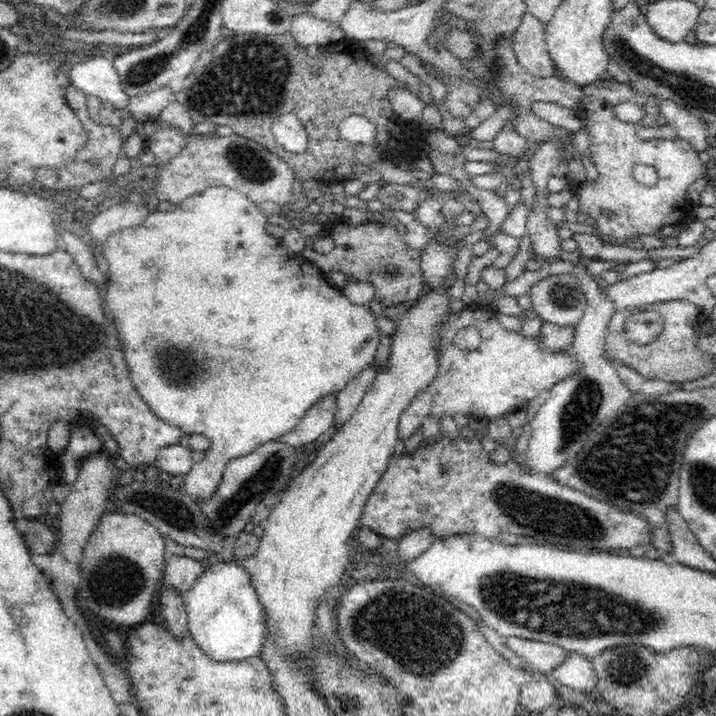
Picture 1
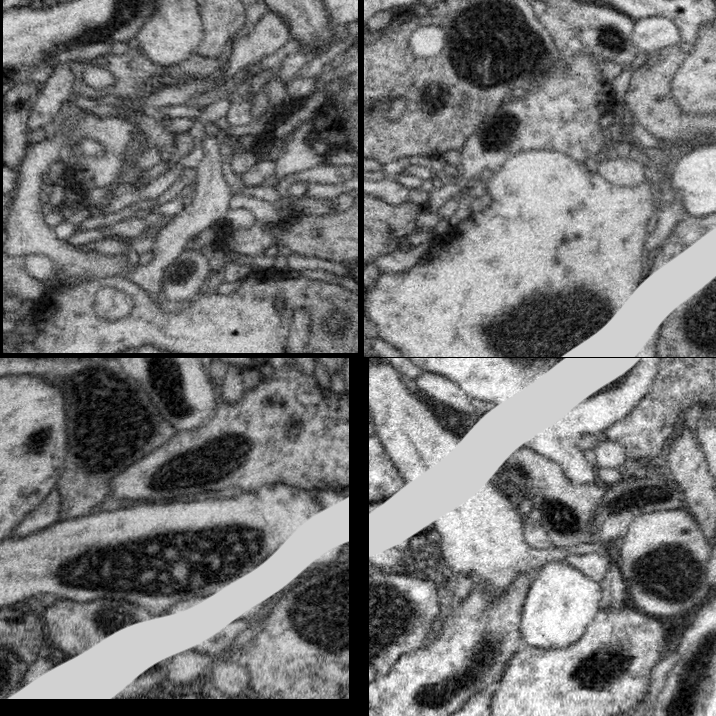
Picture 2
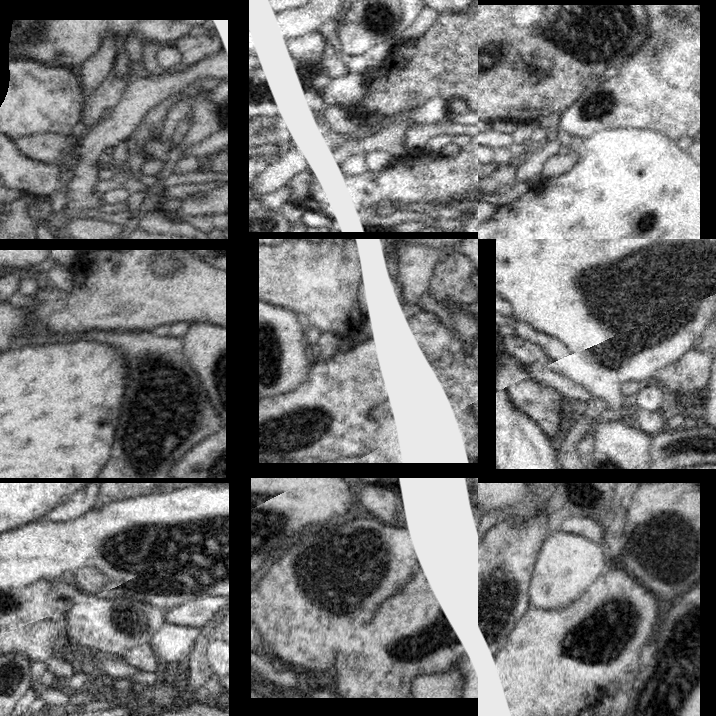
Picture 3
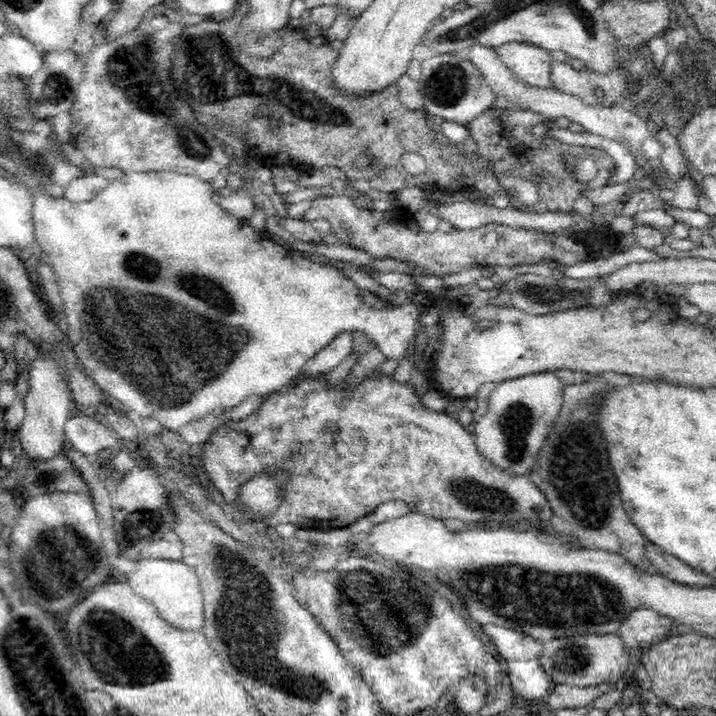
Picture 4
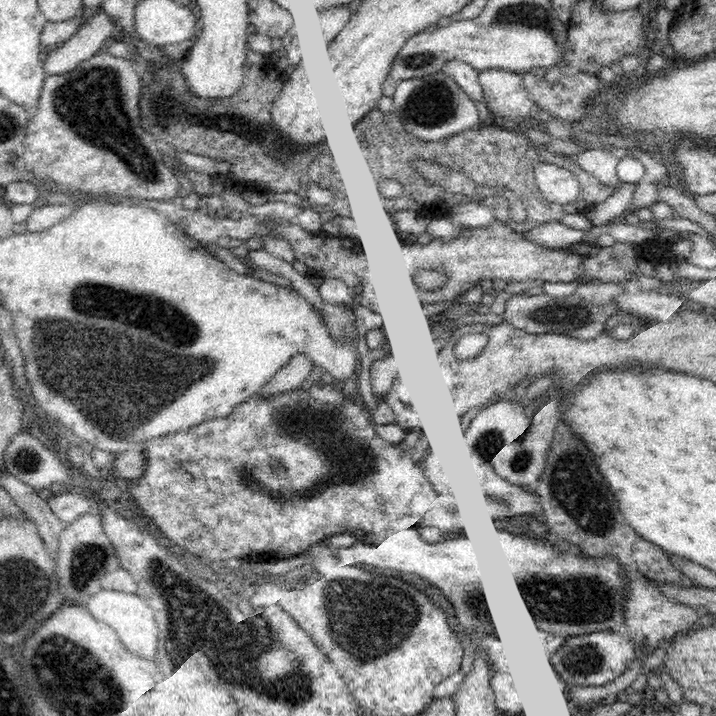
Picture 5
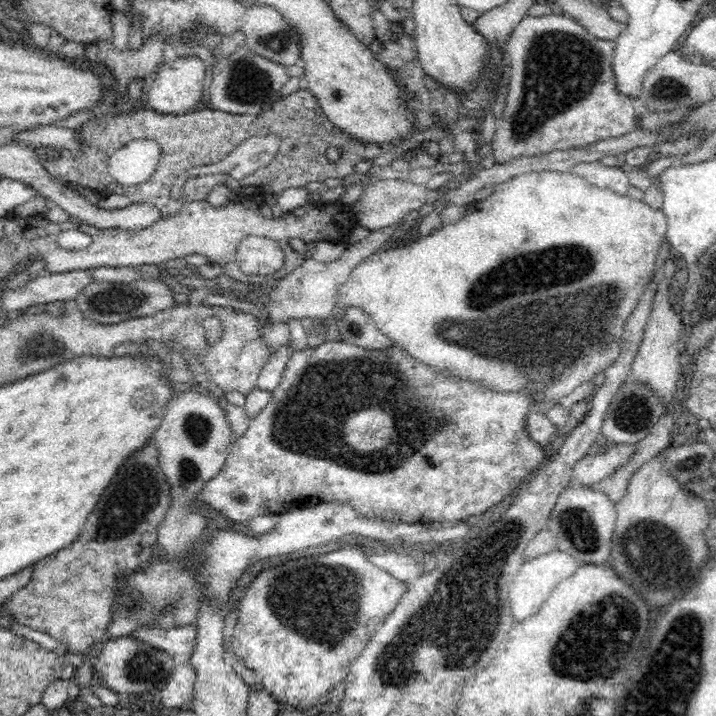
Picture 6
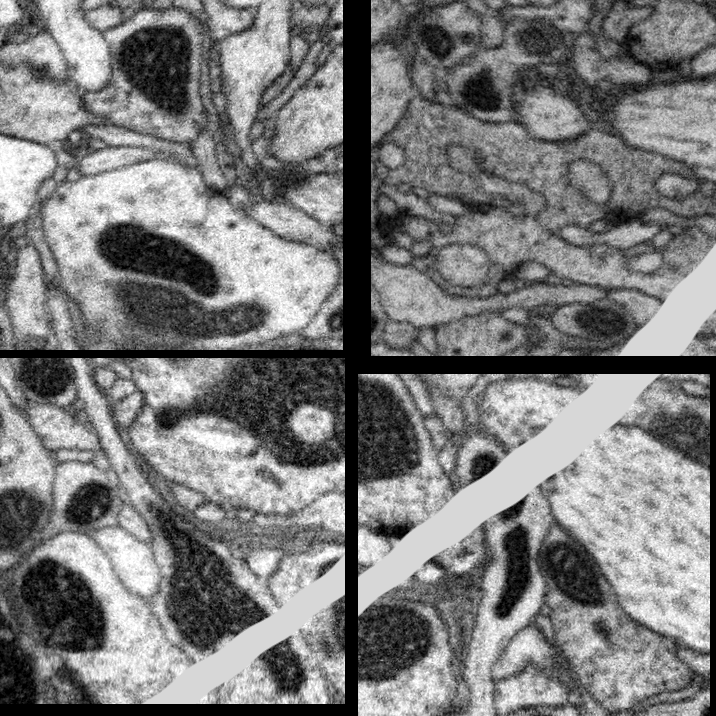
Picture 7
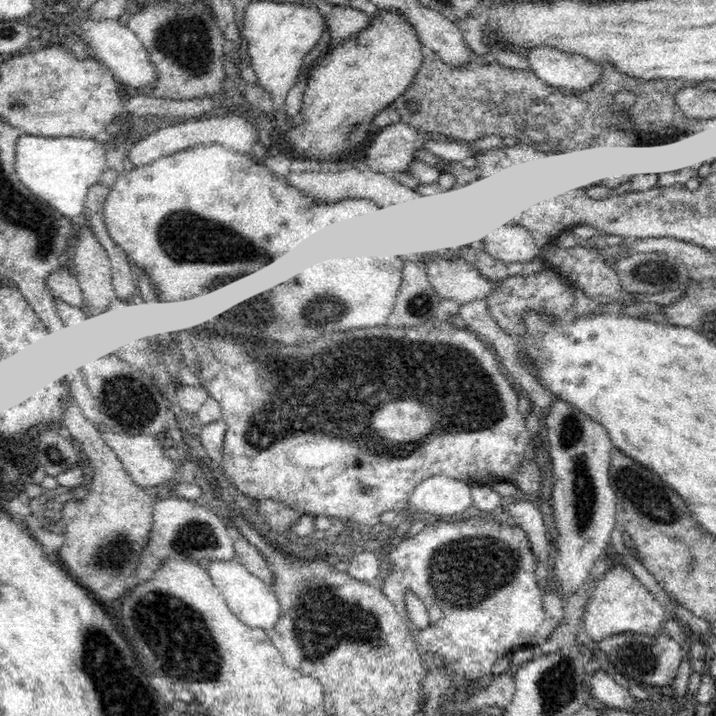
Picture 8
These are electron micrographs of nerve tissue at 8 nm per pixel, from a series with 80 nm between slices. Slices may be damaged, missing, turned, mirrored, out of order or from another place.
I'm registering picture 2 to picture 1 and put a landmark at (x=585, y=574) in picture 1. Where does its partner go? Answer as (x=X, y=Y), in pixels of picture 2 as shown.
(x=155, y=529)

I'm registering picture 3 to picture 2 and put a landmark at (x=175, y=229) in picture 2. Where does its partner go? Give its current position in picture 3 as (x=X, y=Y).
(x=262, y=181)

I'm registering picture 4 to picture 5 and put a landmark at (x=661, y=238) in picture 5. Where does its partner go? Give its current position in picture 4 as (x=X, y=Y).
(x=676, y=220)

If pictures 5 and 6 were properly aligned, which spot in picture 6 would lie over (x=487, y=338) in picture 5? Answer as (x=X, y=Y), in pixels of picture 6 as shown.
(x=203, y=319)

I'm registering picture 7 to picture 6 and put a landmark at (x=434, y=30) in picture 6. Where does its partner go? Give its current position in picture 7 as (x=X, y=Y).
(x=279, y=22)

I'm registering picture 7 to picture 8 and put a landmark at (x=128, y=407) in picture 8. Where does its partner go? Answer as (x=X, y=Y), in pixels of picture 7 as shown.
(x=40, y=370)

